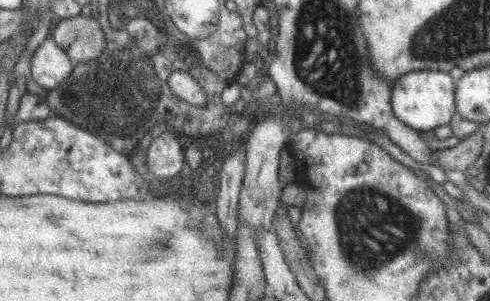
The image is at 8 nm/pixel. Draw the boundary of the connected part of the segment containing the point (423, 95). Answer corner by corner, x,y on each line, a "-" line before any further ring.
425,68
400,76
392,84
392,103
397,118
411,128
429,132
448,125
455,112
455,88
457,79
449,72

